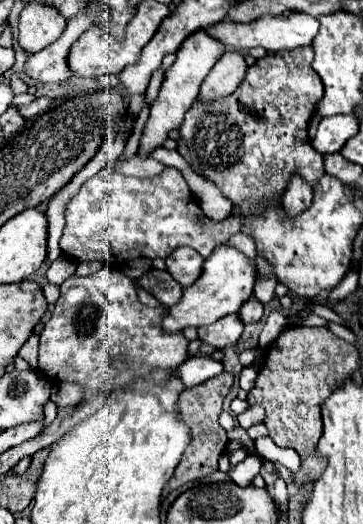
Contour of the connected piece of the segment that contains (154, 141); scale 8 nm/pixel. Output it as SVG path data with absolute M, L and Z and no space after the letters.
M204 31L192 33L182 43L182 47L176 51L174 65L164 75L158 97L150 105L150 117L142 129L142 137L140 137L140 145L138 145L140 159L144 159L144 157L148 159L154 149L162 147L162 143L168 139L168 133L182 125L182 115L190 109L190 103L194 103L194 99L198 97L204 77L210 73L210 69L222 57L222 53L224 53L224 45L216 39L210 39L210 35L206 35Z

